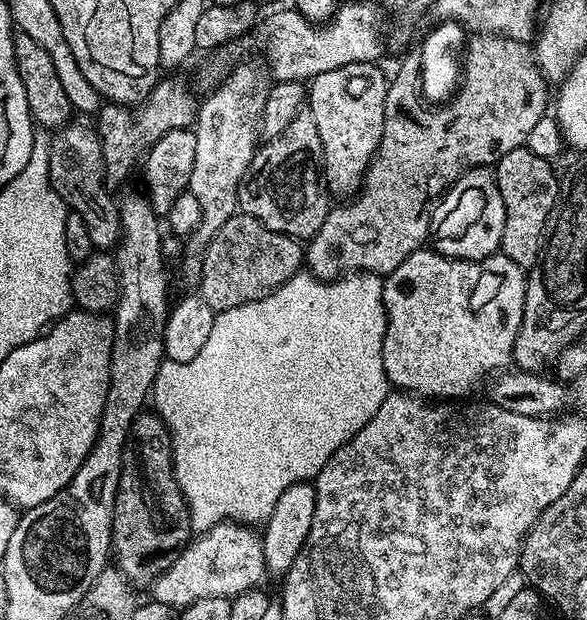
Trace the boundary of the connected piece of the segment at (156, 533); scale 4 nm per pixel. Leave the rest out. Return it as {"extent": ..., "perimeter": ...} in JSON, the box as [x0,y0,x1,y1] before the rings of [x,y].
{"extent":[112,413,192,588],"perimeter":[[[139,413],[130,427],[122,476],[114,494],[112,551],[117,566],[135,588],[153,584],[192,535],[190,507],[174,476],[174,448],[161,415]]]}

